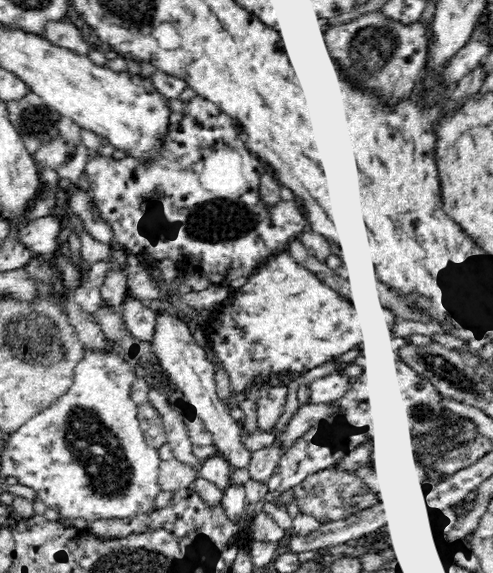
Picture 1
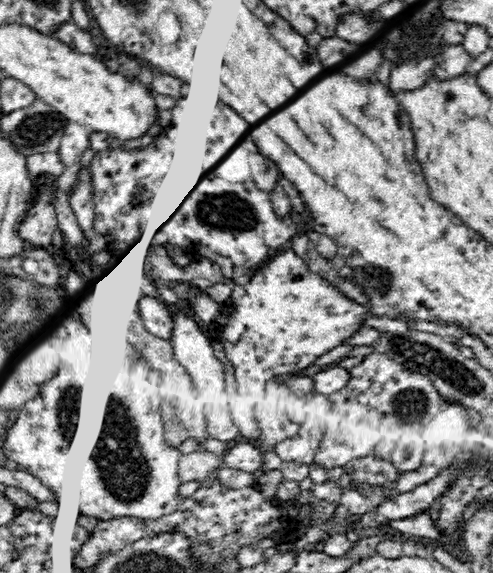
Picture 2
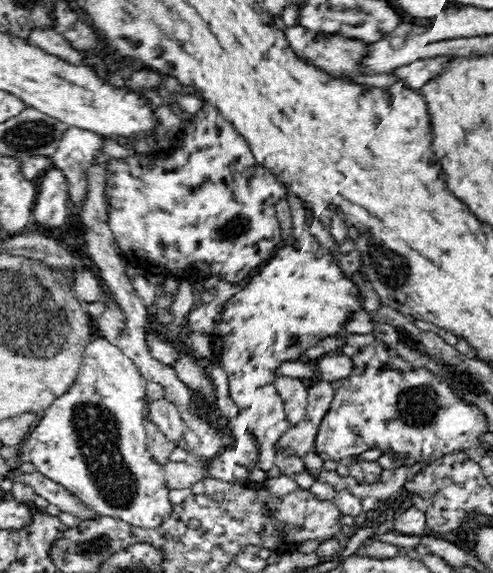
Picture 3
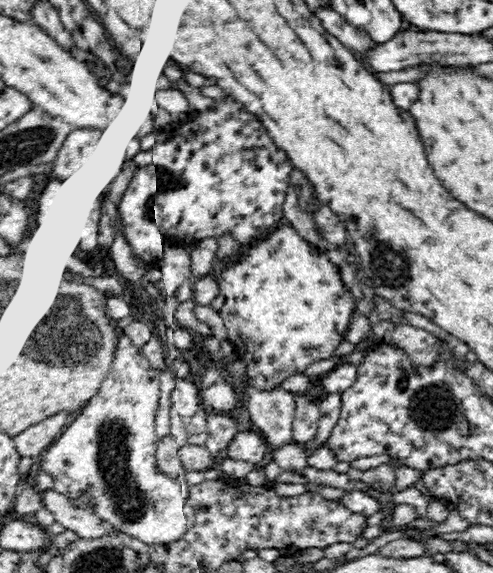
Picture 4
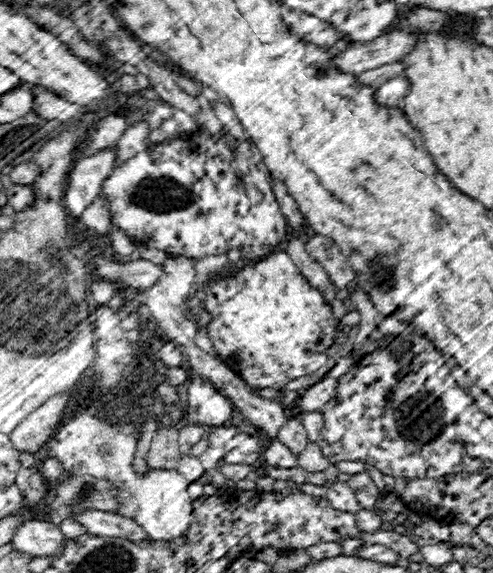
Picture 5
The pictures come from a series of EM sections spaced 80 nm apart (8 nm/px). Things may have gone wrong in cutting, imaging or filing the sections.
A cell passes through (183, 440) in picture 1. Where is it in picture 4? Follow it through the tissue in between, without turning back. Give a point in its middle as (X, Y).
(184, 401)

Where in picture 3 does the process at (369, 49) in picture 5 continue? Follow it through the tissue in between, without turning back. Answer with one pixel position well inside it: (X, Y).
(411, 45)

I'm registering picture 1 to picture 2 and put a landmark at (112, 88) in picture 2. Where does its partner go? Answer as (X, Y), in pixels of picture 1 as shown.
(105, 86)

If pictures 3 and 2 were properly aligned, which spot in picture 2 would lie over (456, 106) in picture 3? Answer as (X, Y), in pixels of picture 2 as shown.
(431, 116)

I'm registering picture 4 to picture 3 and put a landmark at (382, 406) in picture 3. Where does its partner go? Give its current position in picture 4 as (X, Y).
(395, 411)

